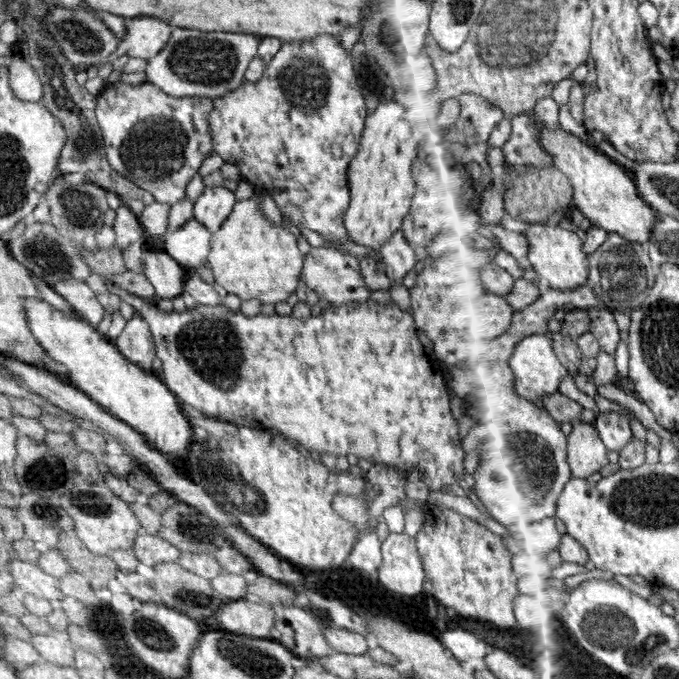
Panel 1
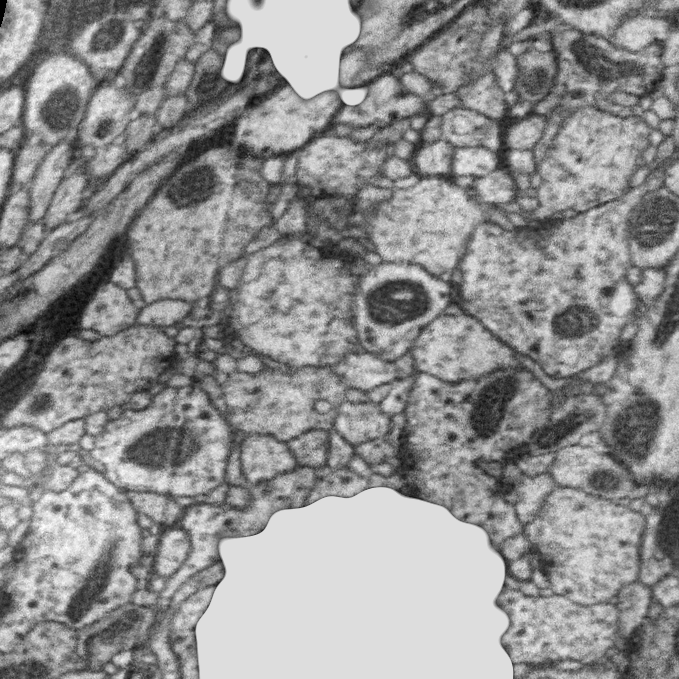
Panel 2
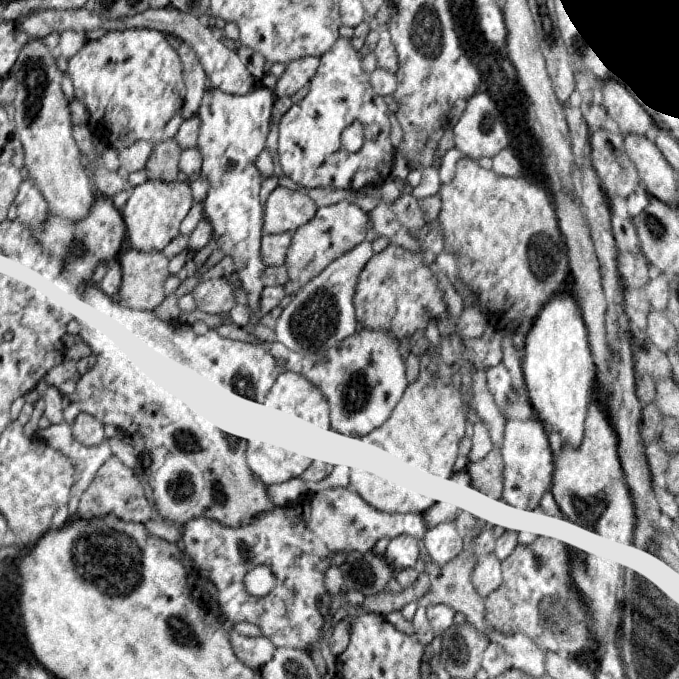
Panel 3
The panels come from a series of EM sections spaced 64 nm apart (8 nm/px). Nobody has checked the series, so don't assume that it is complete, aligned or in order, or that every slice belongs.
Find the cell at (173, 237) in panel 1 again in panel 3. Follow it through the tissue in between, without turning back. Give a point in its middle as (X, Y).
(442, 539)

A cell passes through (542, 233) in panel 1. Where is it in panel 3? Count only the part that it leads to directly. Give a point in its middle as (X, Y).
(152, 211)

